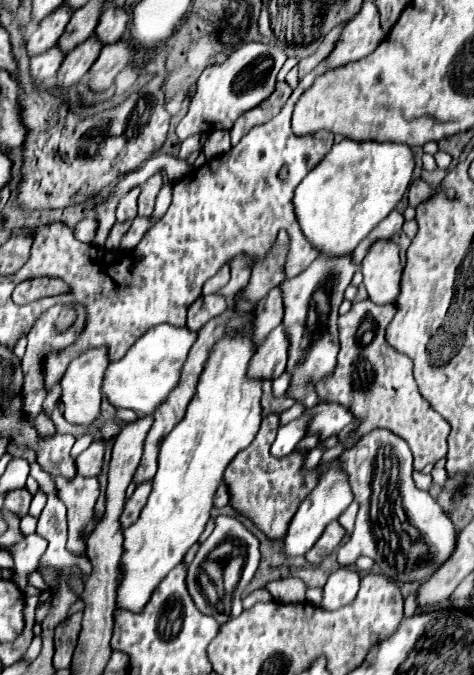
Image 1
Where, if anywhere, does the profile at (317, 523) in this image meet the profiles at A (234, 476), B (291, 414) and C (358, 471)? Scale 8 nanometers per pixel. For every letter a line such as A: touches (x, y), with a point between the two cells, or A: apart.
A: touches (297, 509)
B: apart
C: touches (346, 479)

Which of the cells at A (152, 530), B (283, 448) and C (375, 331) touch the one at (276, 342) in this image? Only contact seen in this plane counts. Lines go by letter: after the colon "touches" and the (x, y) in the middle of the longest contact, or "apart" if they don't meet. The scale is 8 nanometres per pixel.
A: touches (247, 368)
B: apart
C: apart

